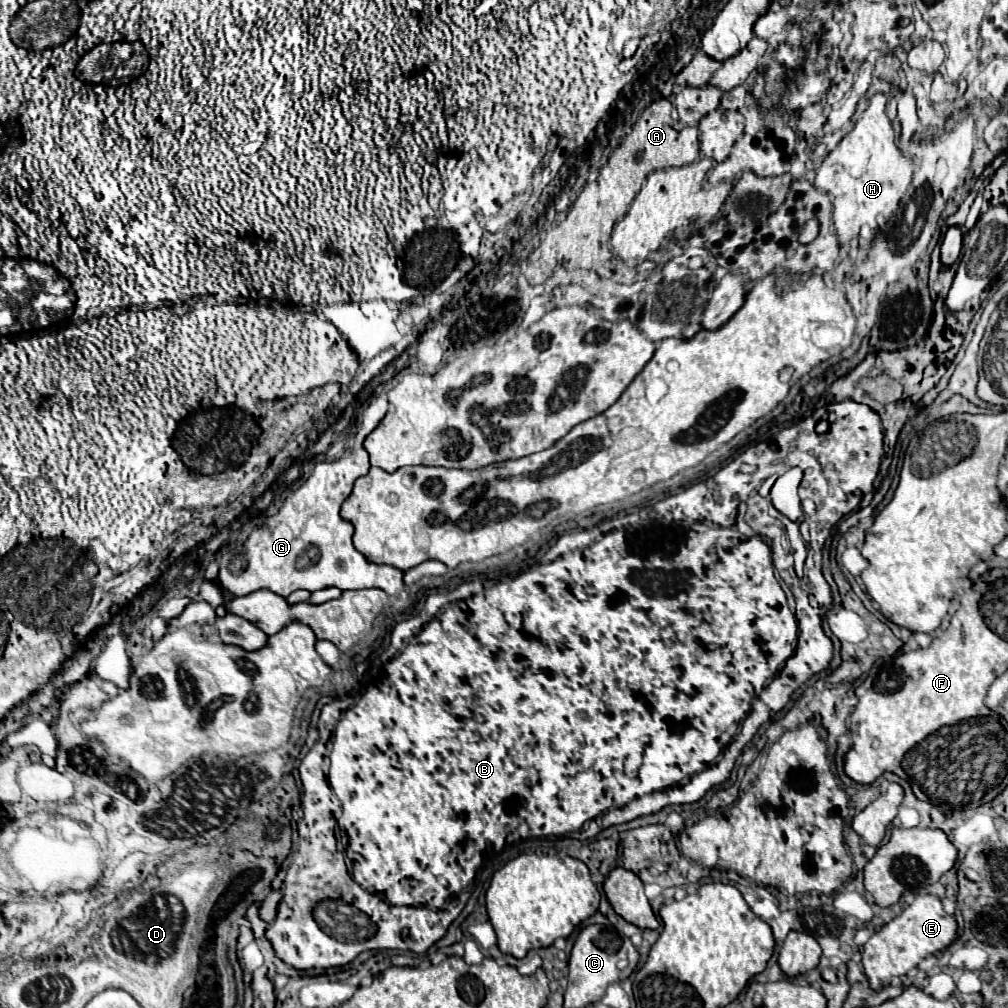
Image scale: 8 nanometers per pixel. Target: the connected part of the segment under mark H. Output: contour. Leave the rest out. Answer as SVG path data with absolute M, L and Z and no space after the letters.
M875 94L871 98L869 108L863 112L855 128L835 150L829 152L815 178L815 186L833 196L833 218L841 244L857 238L863 224L877 230L877 220L889 220L911 184L915 164L895 146L895 132L885 114L885 104L885 94Z

